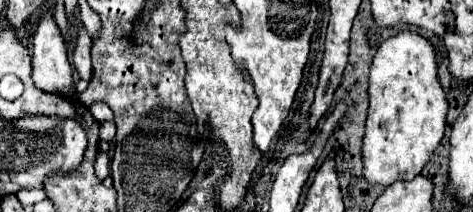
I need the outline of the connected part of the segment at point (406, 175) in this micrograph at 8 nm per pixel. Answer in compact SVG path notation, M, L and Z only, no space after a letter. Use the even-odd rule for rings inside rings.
M399 32L385 40L369 70L369 114L363 136L363 176L371 186L387 188L395 180L413 180L439 146L445 132L447 98L437 80L435 48L417 32Z

